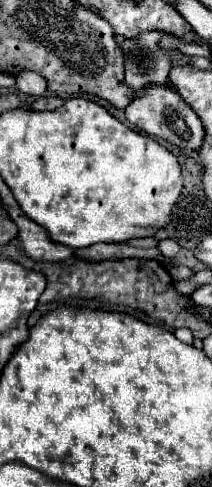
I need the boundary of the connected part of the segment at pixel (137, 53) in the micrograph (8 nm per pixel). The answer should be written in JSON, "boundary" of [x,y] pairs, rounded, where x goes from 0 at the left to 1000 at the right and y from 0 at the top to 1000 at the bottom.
{"boundary":[[[660,68],[566,88],[604,179],[679,187],[708,175],[802,175],[792,150],[821,133],[811,109],[745,92],[745,68]]]}

